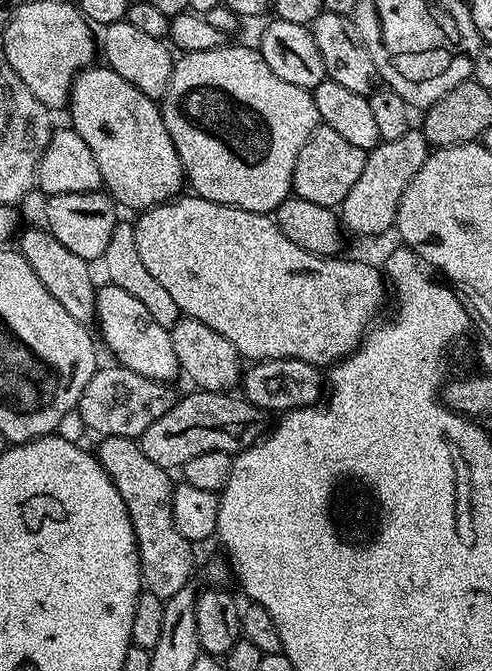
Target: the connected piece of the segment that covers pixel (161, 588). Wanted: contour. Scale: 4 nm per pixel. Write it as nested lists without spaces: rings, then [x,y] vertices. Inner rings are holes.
[[[106,436],[94,448],[96,461],[110,474],[110,482],[122,494],[140,555],[140,579],[143,591],[161,598],[178,594],[178,590],[189,587],[188,575],[192,572],[192,552],[189,541],[183,540],[172,524],[169,504],[172,499],[174,480],[162,466],[154,466],[146,454],[142,454],[139,443],[130,436]]]

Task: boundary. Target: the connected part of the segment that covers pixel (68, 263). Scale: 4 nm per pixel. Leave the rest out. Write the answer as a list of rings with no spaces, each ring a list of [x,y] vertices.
[[[43,227],[26,228],[19,233],[18,251],[26,258],[26,262],[30,262],[42,286],[46,286],[46,290],[50,290],[50,294],[54,294],[59,304],[70,313],[70,318],[74,318],[79,324],[91,325],[96,319],[98,284],[97,281],[92,281],[92,272],[88,269],[91,268],[89,261],[78,258],[78,254],[70,254],[70,250],[66,250],[66,246],[62,246],[62,242],[58,242],[58,238],[54,238]]]

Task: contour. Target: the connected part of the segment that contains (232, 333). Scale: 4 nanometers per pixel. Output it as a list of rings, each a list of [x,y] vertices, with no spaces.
[[[181,194],[174,200],[167,200],[165,204],[145,208],[137,216],[140,217],[134,220],[134,235],[138,246],[138,258],[142,258],[142,266],[146,266],[146,270],[150,270],[150,274],[155,280],[168,291],[170,298],[174,298],[174,302],[178,302],[180,313],[210,326],[210,330],[218,330],[218,334],[222,334],[222,338],[226,338],[226,342],[230,342],[230,346],[234,346],[245,361],[298,358],[302,362],[310,362],[317,366],[339,364],[341,360],[348,359],[355,352],[369,331],[370,325],[377,319],[377,317],[375,318],[376,311],[379,310],[380,303],[384,300],[384,288],[386,292],[386,280],[377,265],[375,268],[374,265],[363,264],[360,260],[340,260],[341,258],[314,254],[310,250],[290,242],[290,238],[286,238],[286,234],[282,234],[282,230],[271,215],[210,202],[195,194]]]

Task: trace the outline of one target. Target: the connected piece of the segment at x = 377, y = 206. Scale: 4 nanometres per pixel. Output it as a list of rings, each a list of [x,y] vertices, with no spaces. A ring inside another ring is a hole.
[[[409,130],[397,140],[385,140],[377,148],[367,153],[362,166],[362,178],[354,182],[350,194],[346,194],[338,215],[343,227],[356,236],[380,236],[383,232],[391,233],[396,223],[398,202],[410,186],[414,174],[422,170],[430,154],[430,145],[423,131]]]

